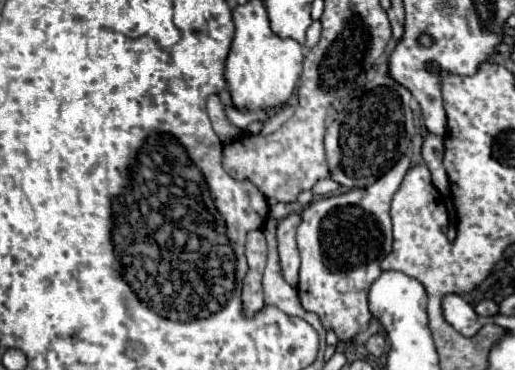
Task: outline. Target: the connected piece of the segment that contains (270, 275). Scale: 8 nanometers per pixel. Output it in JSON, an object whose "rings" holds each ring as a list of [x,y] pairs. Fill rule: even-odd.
{"rings":[[[272,218],[266,220],[264,224],[264,234],[268,240],[268,264],[264,270],[264,304],[266,306],[276,306],[278,310],[282,310],[284,314],[290,316],[298,316],[302,320],[306,320],[310,326],[314,328],[322,328],[322,324],[318,322],[318,316],[312,312],[306,312],[298,300],[296,288],[292,288],[290,284],[286,284],[286,280],[282,278],[280,272],[280,262],[278,262],[278,254],[276,254],[276,236],[274,236],[274,226],[276,222]]]}

